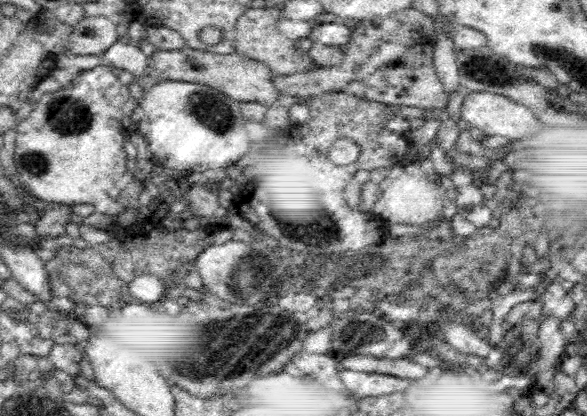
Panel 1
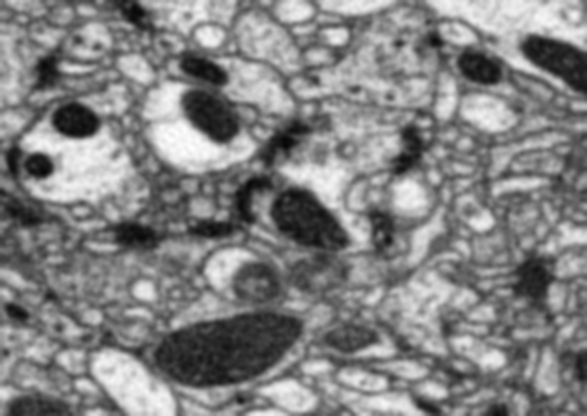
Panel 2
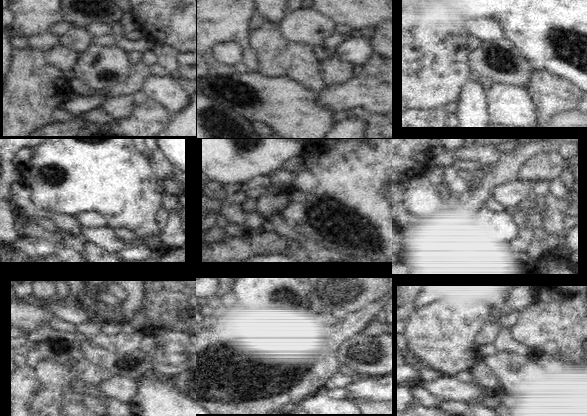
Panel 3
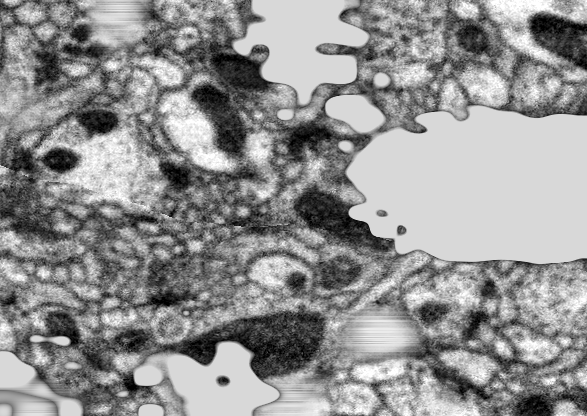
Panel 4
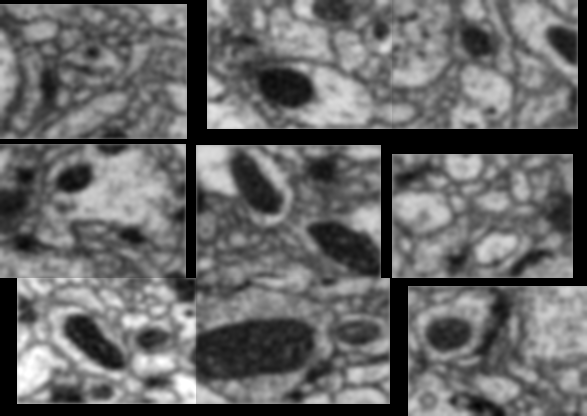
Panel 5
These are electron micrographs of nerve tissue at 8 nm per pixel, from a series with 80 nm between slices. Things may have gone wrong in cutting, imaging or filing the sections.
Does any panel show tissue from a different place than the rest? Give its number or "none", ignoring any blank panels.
none

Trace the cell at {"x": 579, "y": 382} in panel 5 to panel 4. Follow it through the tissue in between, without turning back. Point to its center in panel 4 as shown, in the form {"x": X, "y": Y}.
{"x": 531, "y": 349}

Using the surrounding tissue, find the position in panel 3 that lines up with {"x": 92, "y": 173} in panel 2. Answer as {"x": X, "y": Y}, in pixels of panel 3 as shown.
{"x": 103, "y": 179}

